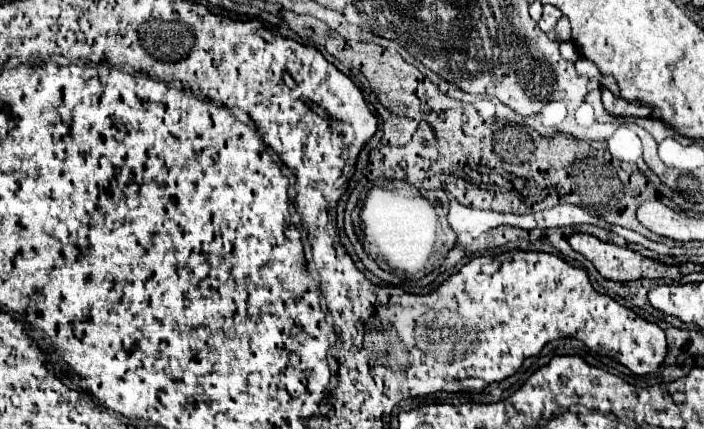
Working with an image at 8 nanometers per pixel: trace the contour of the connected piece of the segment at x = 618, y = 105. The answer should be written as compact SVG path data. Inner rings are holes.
M603 88L601 92L603 92L603 96L601 96L603 106L605 106L605 110L607 110L609 114L613 114L613 116L651 116L651 112L653 112L649 106L643 108L641 104L627 102L627 100L621 98L621 96L613 96L607 88Z

